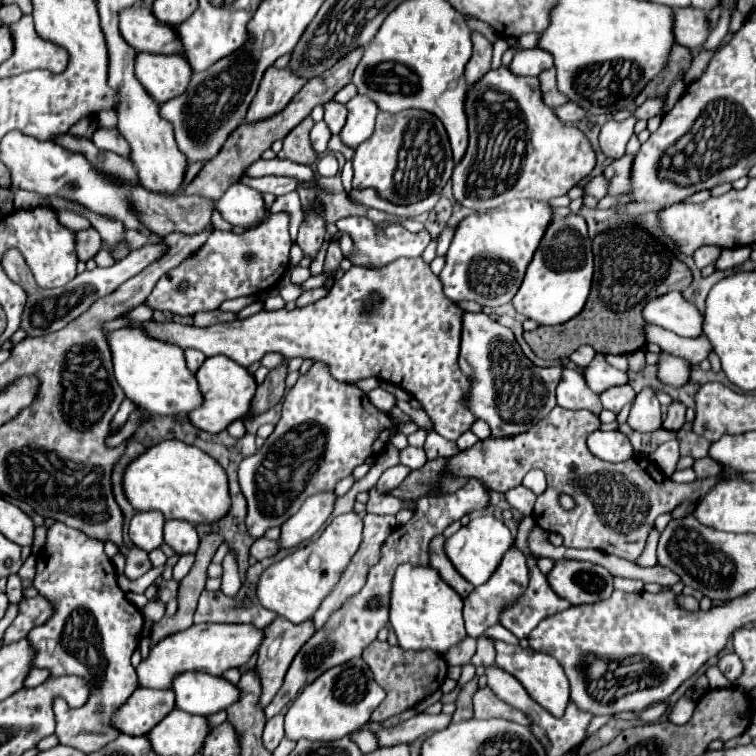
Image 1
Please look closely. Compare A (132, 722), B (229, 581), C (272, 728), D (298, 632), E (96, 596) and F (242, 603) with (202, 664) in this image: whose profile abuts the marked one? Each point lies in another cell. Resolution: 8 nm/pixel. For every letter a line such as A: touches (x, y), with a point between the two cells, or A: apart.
A: touches (155, 688)
B: apart
C: apart
D: touches (261, 640)
E: touches (136, 677)
F: touches (230, 622)

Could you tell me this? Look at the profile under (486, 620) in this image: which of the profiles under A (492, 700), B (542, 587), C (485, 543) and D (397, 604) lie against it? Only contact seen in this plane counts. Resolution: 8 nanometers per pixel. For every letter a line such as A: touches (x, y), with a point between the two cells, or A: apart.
A: apart
B: touches (521, 594)
C: touches (496, 569)
D: touches (463, 617)

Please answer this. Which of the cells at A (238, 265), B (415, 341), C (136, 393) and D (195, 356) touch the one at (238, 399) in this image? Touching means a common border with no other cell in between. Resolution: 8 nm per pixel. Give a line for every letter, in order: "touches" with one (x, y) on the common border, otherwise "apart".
A: apart
B: touches (230, 358)
C: touches (201, 393)
D: touches (201, 365)

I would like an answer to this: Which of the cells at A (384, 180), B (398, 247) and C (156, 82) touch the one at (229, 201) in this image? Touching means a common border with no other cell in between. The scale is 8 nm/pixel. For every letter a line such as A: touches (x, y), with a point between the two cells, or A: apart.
A: apart
B: apart
C: apart

